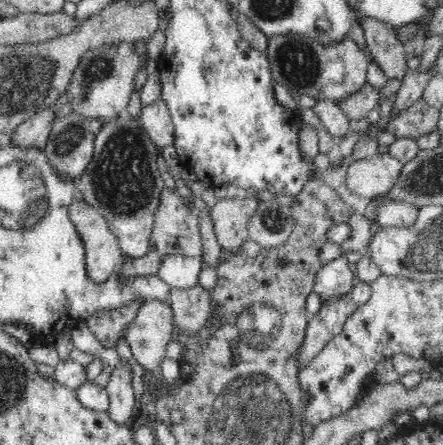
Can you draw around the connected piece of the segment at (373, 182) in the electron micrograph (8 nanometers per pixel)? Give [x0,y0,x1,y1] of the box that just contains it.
[345,152,403,199]

